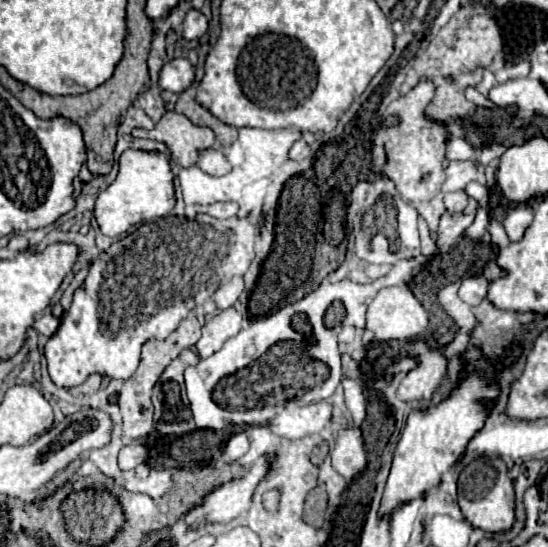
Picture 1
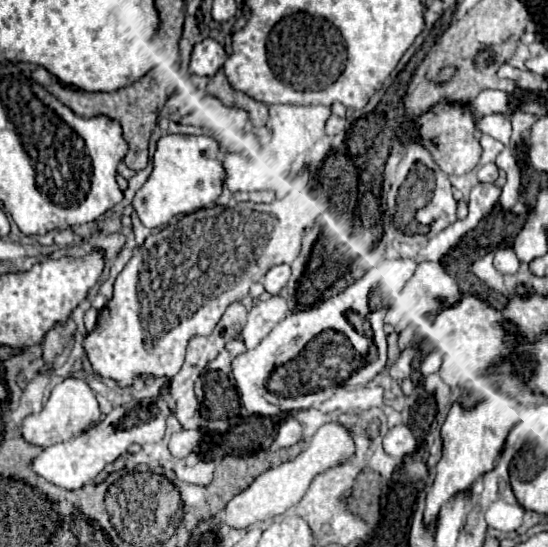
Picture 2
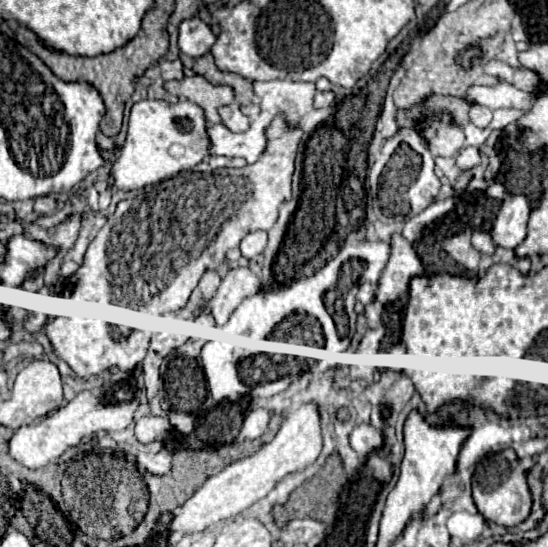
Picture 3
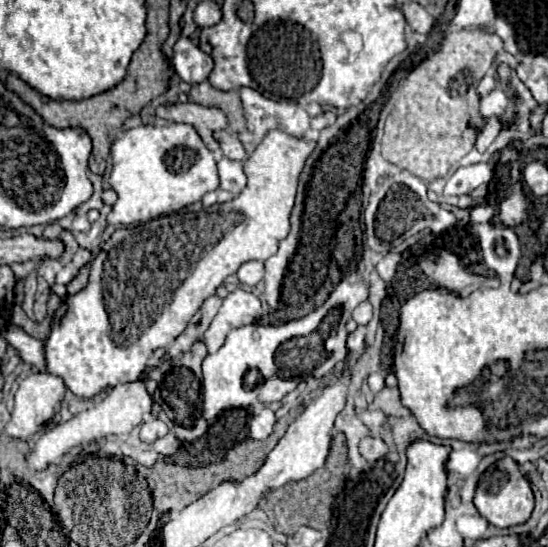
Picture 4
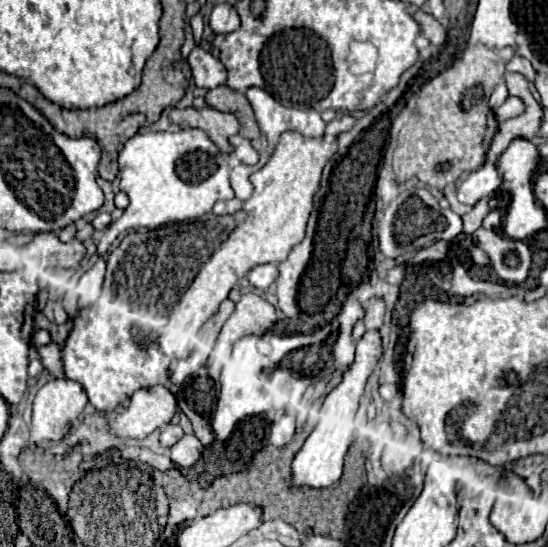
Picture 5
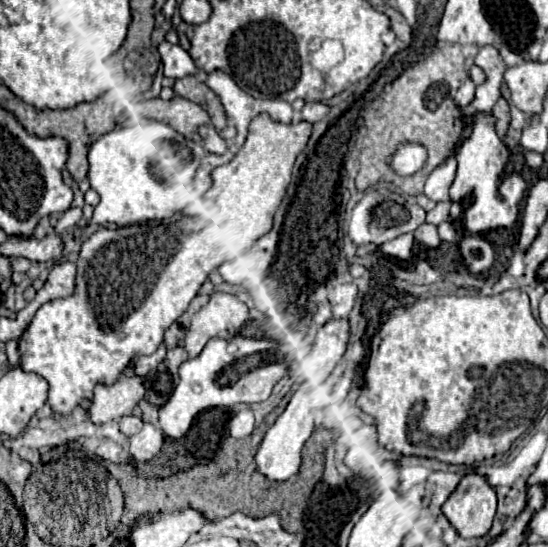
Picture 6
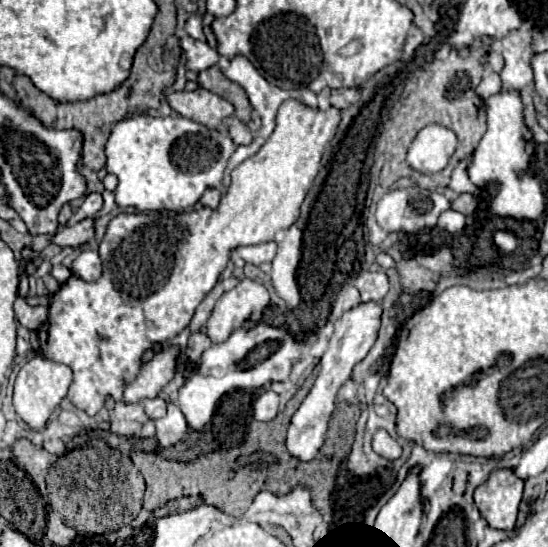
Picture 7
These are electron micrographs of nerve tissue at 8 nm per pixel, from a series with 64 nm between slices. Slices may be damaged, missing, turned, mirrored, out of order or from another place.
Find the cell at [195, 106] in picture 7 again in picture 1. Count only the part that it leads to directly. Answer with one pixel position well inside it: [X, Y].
[185, 140]

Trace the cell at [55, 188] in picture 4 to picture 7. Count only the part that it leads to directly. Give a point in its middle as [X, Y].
[38, 165]

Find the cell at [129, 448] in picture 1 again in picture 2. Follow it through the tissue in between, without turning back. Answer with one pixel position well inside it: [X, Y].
[185, 441]

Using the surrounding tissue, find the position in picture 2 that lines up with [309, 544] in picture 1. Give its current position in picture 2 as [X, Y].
[362, 529]

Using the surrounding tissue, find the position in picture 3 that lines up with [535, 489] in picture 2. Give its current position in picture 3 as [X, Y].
[496, 497]

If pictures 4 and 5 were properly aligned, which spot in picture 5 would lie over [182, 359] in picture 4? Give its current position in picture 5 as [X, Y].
[201, 367]

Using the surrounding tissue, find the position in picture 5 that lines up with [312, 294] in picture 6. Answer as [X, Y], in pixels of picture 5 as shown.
[348, 302]

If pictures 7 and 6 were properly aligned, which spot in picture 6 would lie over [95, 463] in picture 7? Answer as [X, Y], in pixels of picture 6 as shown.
[71, 476]

